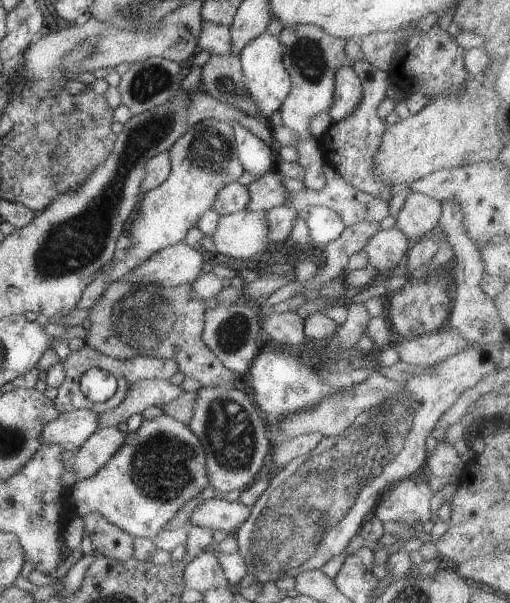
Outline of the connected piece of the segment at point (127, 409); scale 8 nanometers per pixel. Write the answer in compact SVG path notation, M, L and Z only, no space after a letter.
M137 380L126 391L123 401L112 410L98 415L98 430L115 428L119 423L126 422L131 415L145 411L148 407L162 407L171 403L183 393L180 386L163 380Z

